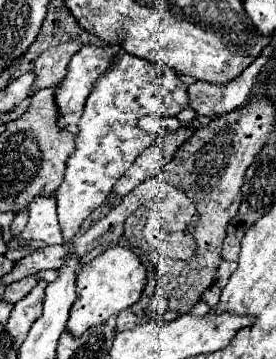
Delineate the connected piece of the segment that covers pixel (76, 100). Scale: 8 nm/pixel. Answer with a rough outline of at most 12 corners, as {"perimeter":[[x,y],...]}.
{"perimeter":[[120,44],[82,46],[56,90],[60,128],[78,134],[78,120],[96,78]]}

